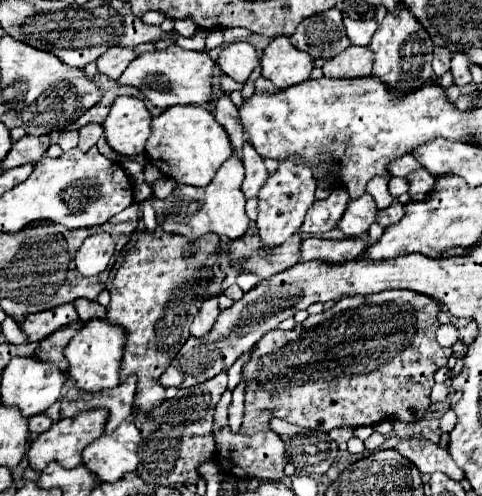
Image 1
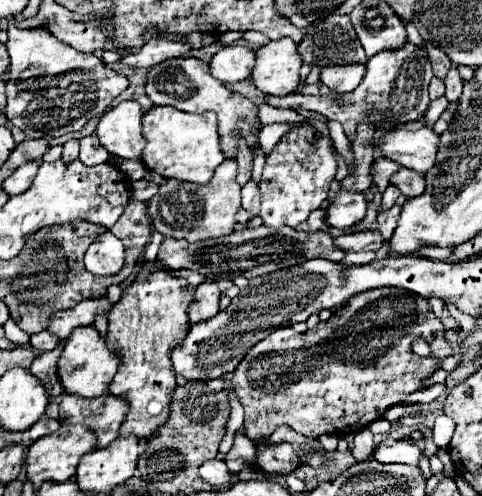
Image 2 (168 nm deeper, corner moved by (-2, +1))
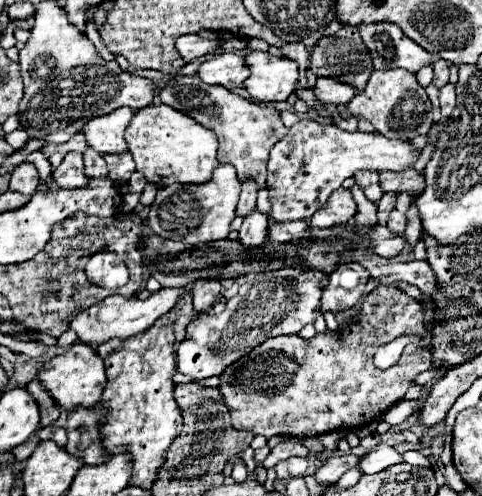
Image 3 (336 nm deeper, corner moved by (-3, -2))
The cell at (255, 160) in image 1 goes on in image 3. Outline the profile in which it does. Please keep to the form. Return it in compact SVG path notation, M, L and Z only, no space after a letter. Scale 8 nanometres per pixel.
M253 210L251 214L247 214L247 218L243 220L243 226L239 230L239 240L253 248L253 246L261 246L265 236L267 236L267 216L259 210Z

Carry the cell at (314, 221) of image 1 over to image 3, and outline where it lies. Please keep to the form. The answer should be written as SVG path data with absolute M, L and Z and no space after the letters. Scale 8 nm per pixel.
M295 220L295 222L269 222L269 238L271 242L289 242L305 238L309 230L307 220Z

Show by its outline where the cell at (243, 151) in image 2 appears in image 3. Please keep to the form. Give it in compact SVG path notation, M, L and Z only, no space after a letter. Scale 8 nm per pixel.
M247 178L241 184L241 196L237 204L237 214L247 216L251 210L255 210L255 198L257 198L257 182L253 178Z

